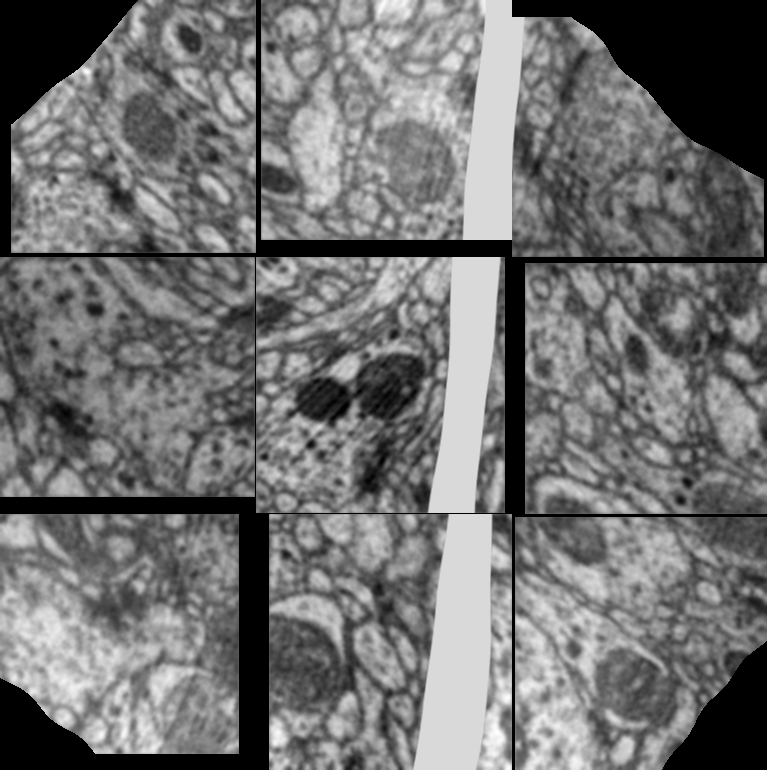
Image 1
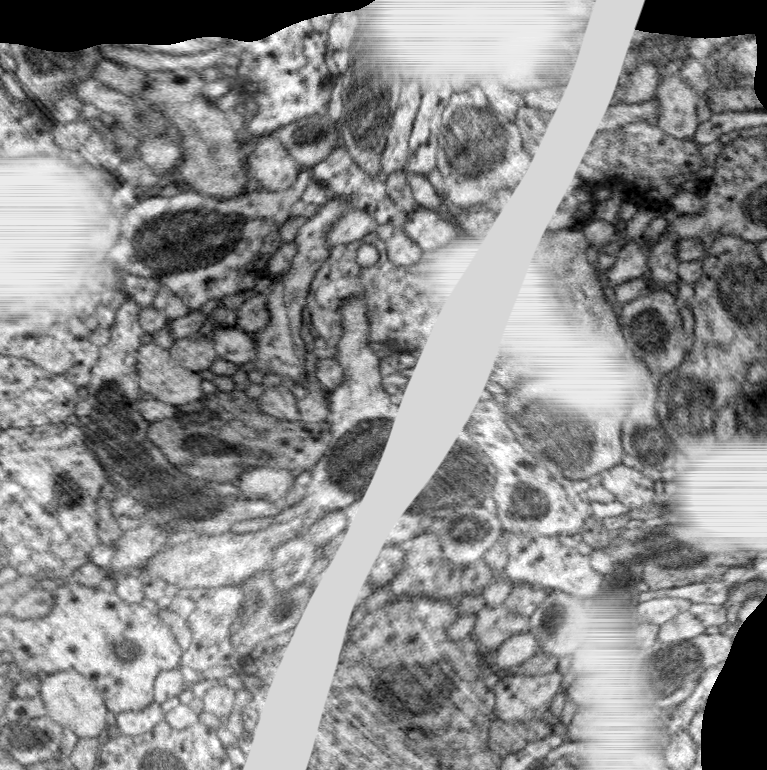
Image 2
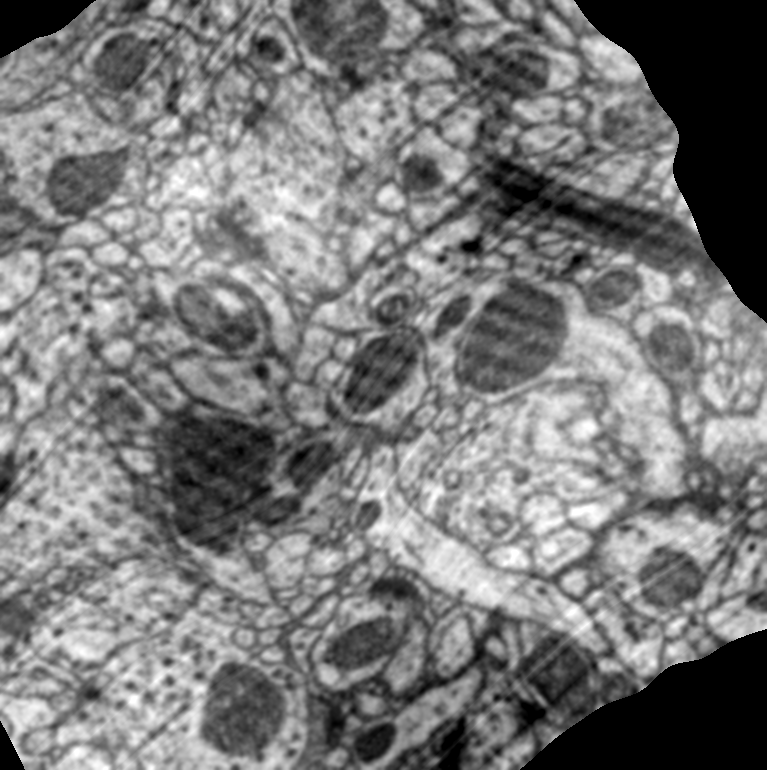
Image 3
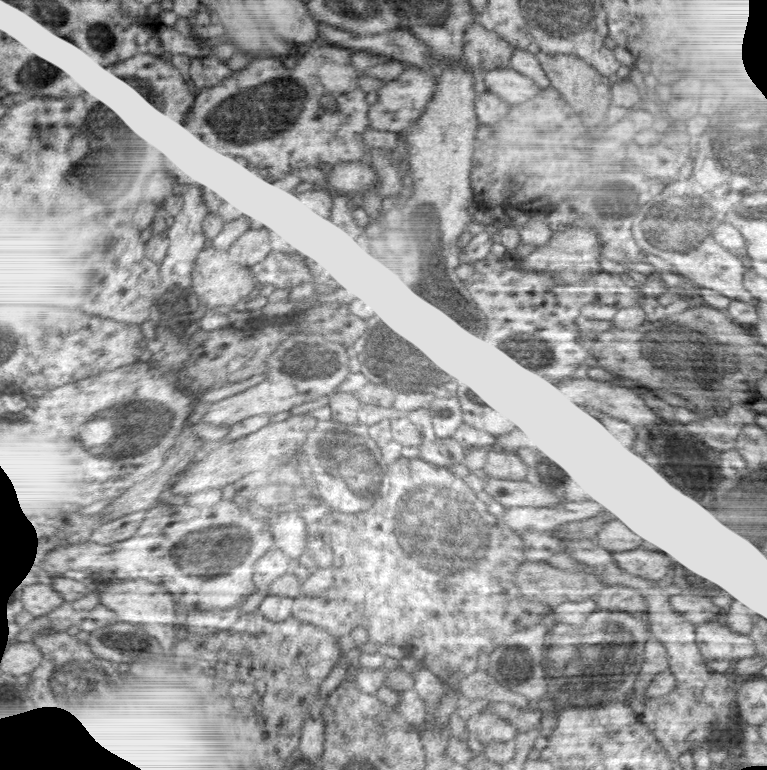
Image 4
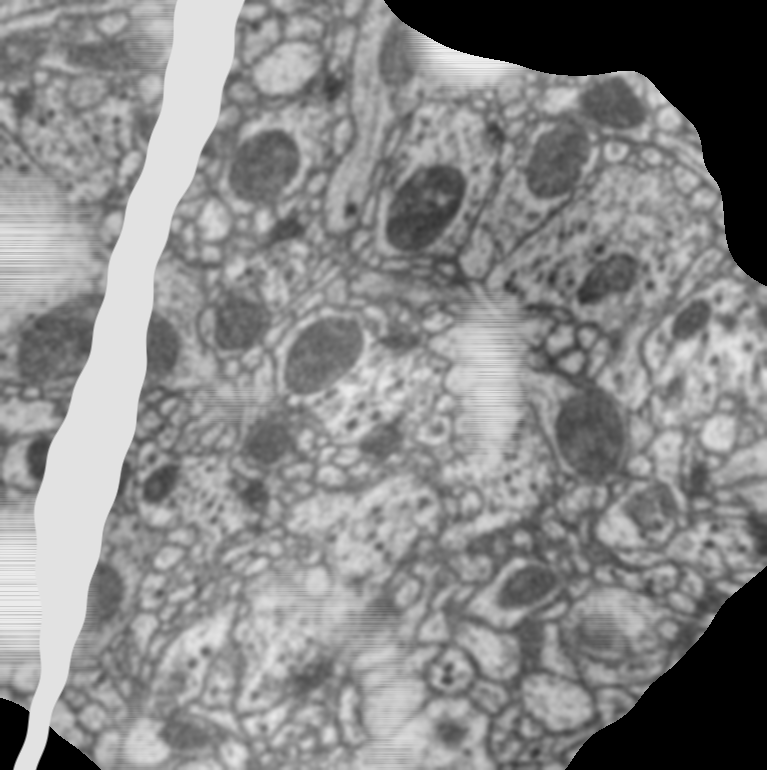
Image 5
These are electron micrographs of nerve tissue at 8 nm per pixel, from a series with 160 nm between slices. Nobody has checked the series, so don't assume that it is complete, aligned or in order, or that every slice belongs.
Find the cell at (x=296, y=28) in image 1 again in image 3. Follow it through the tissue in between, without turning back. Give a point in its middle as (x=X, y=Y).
(x=432, y=101)

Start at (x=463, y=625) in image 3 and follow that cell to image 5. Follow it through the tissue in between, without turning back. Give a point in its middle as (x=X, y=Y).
(x=643, y=517)

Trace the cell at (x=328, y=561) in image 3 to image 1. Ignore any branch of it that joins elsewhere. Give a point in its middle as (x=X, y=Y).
(x=334, y=518)

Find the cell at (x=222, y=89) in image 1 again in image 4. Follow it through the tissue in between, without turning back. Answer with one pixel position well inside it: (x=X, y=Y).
(x=612, y=400)

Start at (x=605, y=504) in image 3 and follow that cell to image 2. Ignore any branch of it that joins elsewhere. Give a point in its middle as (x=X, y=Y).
(x=429, y=232)

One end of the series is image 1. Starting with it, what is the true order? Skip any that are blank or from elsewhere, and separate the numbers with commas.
1, 5, 4, 2, 3

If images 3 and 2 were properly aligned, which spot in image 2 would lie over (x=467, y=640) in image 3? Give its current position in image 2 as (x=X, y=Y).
(x=295, y=180)

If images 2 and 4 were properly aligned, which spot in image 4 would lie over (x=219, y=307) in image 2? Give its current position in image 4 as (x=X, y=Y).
(x=294, y=175)

